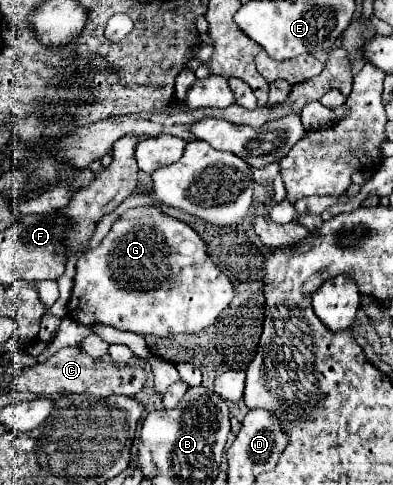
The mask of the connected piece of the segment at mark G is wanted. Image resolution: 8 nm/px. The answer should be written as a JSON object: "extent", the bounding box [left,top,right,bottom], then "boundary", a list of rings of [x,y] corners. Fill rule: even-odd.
{"extent":[68,207,234,337],"boundary":[[[136,207],[120,215],[102,243],[78,259],[74,289],[68,301],[68,315],[82,325],[106,323],[120,331],[168,337],[176,333],[200,333],[208,329],[232,303],[232,299],[234,285],[214,263],[208,245],[190,225],[162,213],[158,207]]]}

